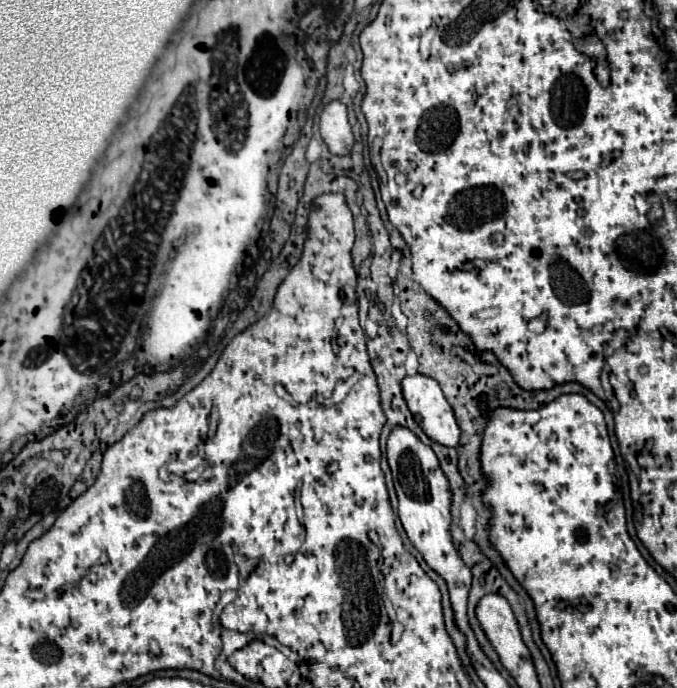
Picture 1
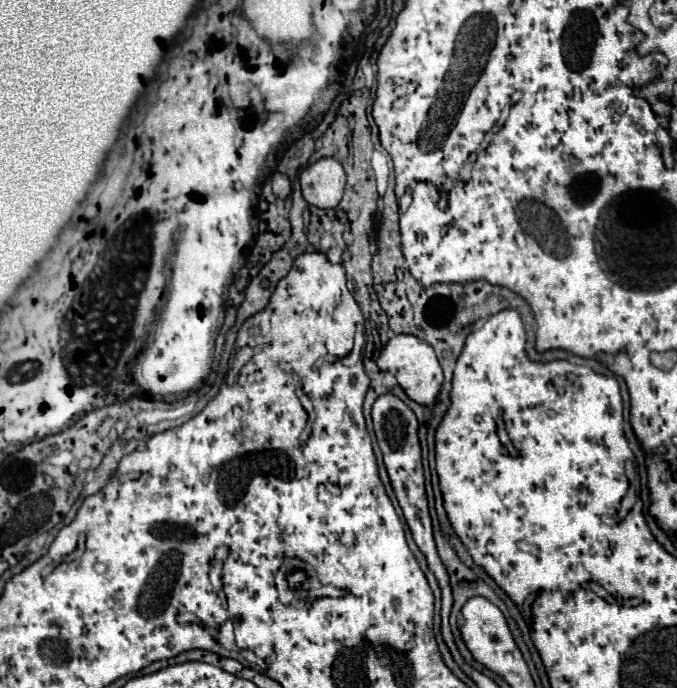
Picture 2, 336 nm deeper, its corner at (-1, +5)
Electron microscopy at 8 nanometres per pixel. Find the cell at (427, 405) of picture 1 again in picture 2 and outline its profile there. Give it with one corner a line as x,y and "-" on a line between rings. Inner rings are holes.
394,335
382,349
380,357
378,357
378,367
382,371
388,371
396,377
398,385
406,391
406,395
410,399
414,399
420,405
432,405
432,401
436,401
436,393
440,391
442,385
442,367
436,359
436,353
432,349
430,343
420,341
414,335

